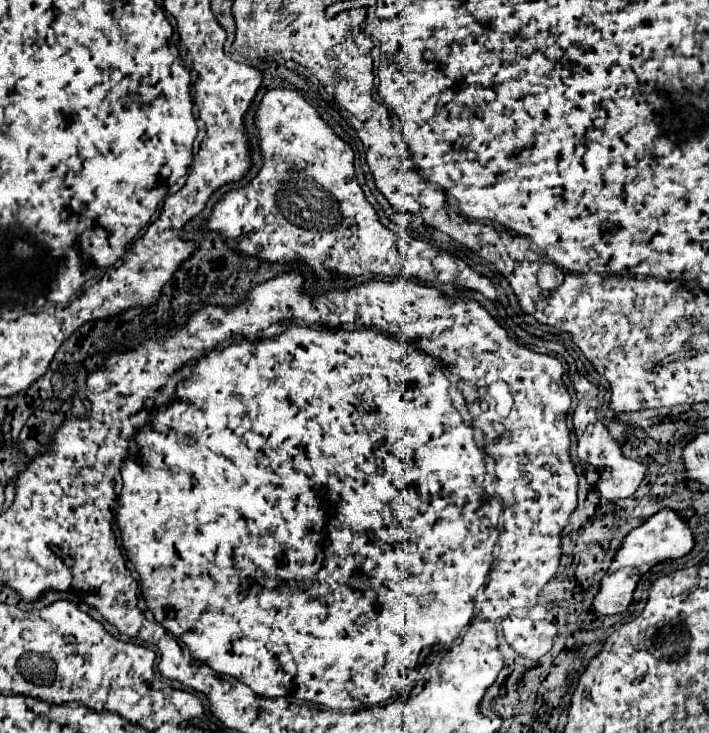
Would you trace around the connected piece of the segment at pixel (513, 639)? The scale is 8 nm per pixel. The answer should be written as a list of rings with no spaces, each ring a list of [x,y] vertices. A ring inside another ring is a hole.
[[[517,620],[511,624],[505,624],[505,640],[507,644],[521,654],[523,658],[537,660],[543,654],[547,654],[553,646],[553,636],[555,630],[549,622],[527,622],[527,620]]]

